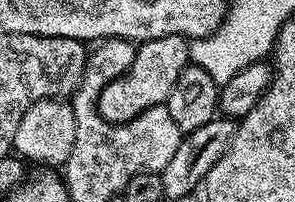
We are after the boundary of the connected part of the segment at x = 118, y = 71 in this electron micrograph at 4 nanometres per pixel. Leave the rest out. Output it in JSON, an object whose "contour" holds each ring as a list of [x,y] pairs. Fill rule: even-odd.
{"contour":[[[115,37],[92,41],[89,48],[83,78],[71,97],[75,114],[75,143],[65,164],[81,164],[81,156],[85,156],[85,164],[93,164],[93,168],[97,168],[97,160],[101,160],[101,156],[97,156],[97,140],[105,136],[105,152],[109,152],[109,156],[105,156],[105,168],[109,168],[109,160],[113,160],[113,152],[117,152],[117,148],[113,148],[113,132],[117,130],[116,124],[109,123],[98,112],[99,94],[103,86],[121,77],[130,68],[134,62],[136,45],[130,40]]]}

